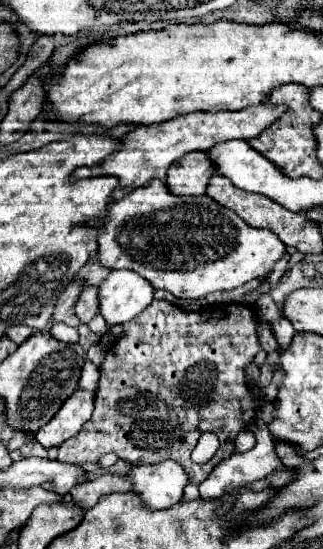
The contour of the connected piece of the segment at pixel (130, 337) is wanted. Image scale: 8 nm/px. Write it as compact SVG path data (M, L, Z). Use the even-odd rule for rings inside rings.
M154 299L144 313L128 323L122 323L120 327L122 335L116 339L114 347L106 353L100 365L94 415L76 437L62 443L57 460L72 464L96 464L106 453L116 453L132 465L172 459L184 467L188 483L200 485L222 459L234 453L236 435L250 425L260 407L246 379L246 367L254 361L256 353L262 351L256 333L258 315L254 307L242 303L222 303L190 313L168 301ZM204 431L212 431L220 439L220 449L208 463L196 465L190 459L190 453Z

